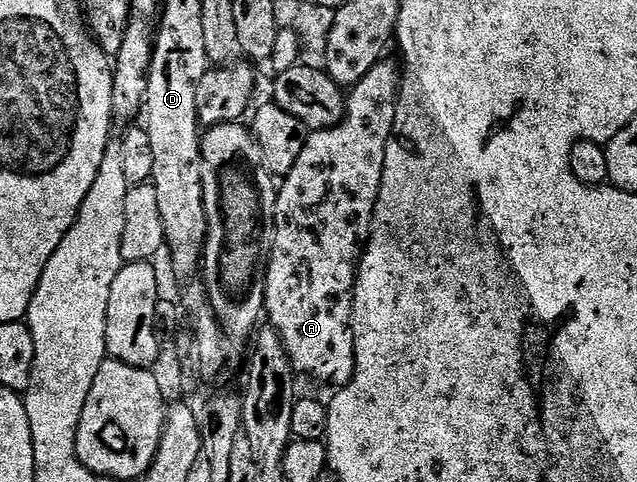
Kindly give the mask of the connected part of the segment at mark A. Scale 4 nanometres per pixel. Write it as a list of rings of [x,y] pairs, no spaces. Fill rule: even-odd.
[[[396,63],[384,64],[380,65],[381,116],[377,112],[350,111],[341,123],[314,131],[314,136],[312,133],[306,139],[303,154],[299,154],[295,166],[280,181],[277,200],[271,209],[271,220],[273,216],[273,228],[277,233],[273,236],[273,253],[270,256],[268,253],[263,268],[264,315],[274,320],[270,321],[281,333],[294,369],[317,380],[330,380],[333,386],[345,384],[353,376],[353,286],[357,282],[363,249],[371,235],[373,211],[383,178],[385,147],[393,135],[397,113],[399,68]]]

